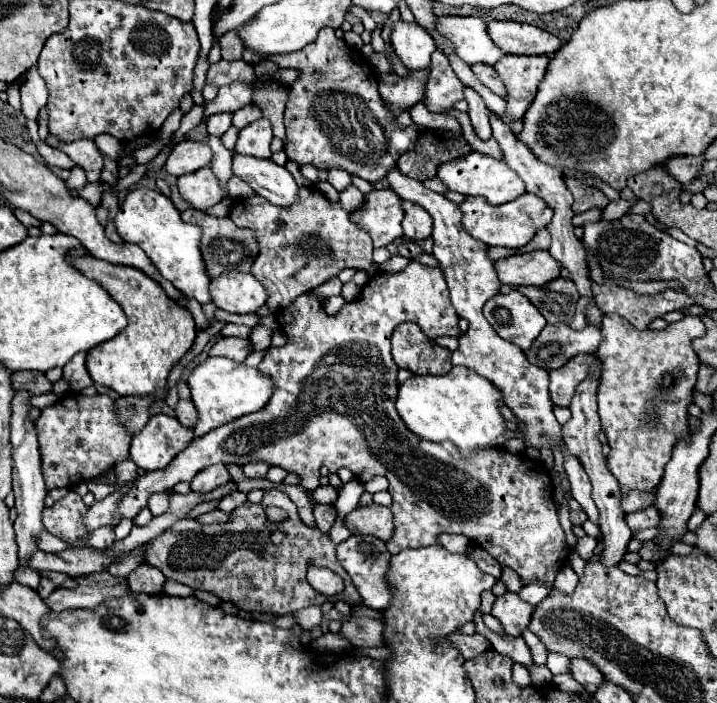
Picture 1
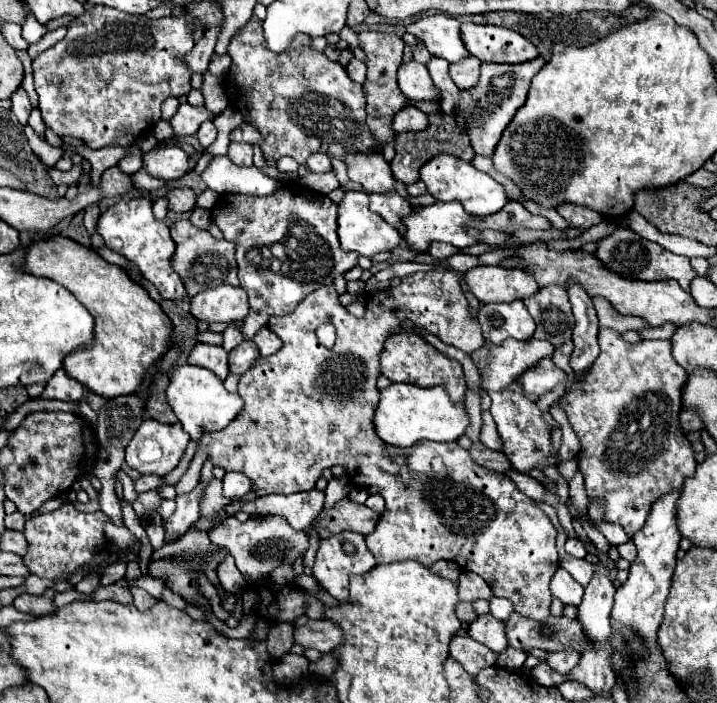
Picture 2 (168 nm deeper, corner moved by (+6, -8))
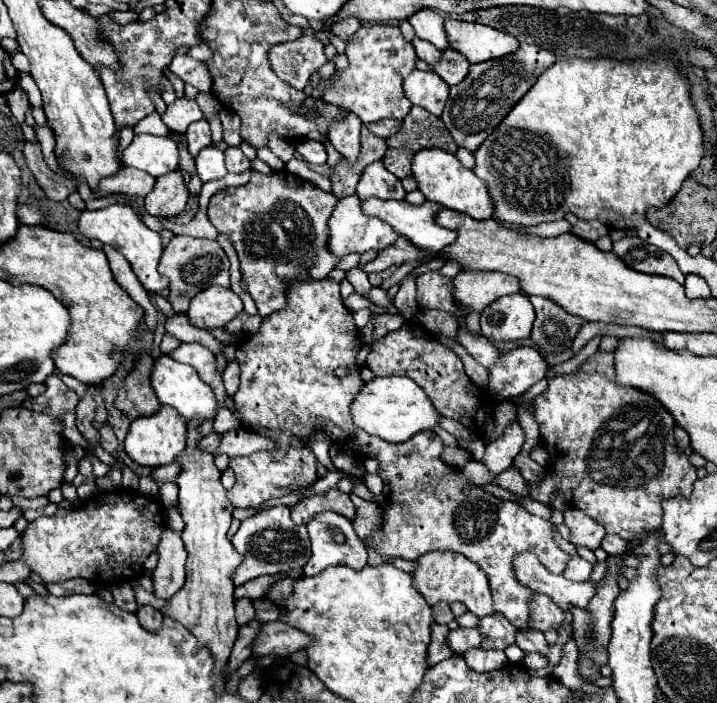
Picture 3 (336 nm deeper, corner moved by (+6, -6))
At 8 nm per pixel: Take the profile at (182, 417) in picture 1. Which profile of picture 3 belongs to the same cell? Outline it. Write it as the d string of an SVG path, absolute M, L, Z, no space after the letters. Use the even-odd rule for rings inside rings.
M142 353L134 363L134 369L126 375L124 383L118 389L118 397L114 405L128 419L154 415L160 409L160 401L152 393L154 389L150 385L152 367L154 367L154 359L148 353Z

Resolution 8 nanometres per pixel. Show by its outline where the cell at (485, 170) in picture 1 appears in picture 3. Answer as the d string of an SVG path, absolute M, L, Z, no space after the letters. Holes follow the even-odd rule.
M422 149L414 155L412 175L418 181L418 189L422 191L422 195L428 201L434 201L434 203L448 207L448 209L462 211L478 221L492 217L494 205L492 205L490 195L486 191L486 183L480 181L472 169L462 167L454 155L450 155L446 151L438 151L438 149Z

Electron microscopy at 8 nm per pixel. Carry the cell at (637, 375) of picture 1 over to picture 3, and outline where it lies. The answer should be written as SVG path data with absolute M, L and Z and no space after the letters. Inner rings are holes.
M596 353L586 363L582 363L576 373L552 377L548 383L550 383L548 391L534 399L534 419L536 419L538 427L540 427L540 445L548 453L548 467L546 467L546 471L550 475L560 477L560 483L556 485L556 493L566 501L566 505L576 507L576 509L588 513L588 517L592 517L596 523L600 523L606 529L606 533L616 533L624 541L630 541L630 539L642 535L644 531L658 529L660 523L662 523L662 501L670 499L670 497L676 497L676 495L688 497L690 491L692 491L692 485L696 481L696 467L688 461L688 457L684 453L678 453L678 447L676 447L676 441L674 441L674 419L672 419L672 415L654 397L650 397L650 395L646 395L646 393L642 393L638 389L620 387L614 381L614 353Z

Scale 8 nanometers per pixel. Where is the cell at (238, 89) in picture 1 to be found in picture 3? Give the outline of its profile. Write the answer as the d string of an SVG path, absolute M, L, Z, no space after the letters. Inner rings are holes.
M184 97L170 103L166 107L166 113L162 115L164 125L170 131L176 131L176 133L186 133L188 125L194 123L194 121L200 121L200 119L202 119L202 111L200 111L198 103L190 101L190 99L184 99Z

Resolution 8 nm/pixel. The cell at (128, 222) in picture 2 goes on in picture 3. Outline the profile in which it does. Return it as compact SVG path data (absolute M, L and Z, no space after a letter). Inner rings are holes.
M116 203L116 205L110 205L106 209L98 209L98 211L82 211L82 215L78 219L78 231L88 239L98 239L104 245L118 249L126 257L126 261L130 263L132 271L136 273L136 277L144 285L144 289L160 293L168 287L168 277L158 273L158 261L162 255L160 235L156 231L150 231L140 221L140 217L132 211L130 205Z

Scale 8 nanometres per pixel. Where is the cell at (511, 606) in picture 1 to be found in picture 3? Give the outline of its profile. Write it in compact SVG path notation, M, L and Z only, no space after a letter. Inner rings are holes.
M456 629L456 631L450 631L446 643L448 647L456 653L456 655L462 655L466 649L472 649L472 647L478 647L482 641L480 633L476 629Z

